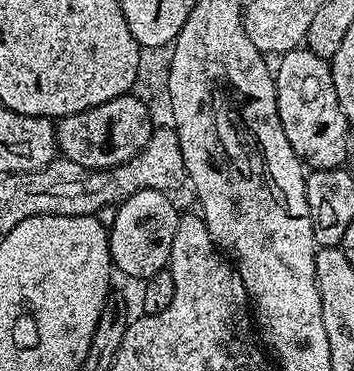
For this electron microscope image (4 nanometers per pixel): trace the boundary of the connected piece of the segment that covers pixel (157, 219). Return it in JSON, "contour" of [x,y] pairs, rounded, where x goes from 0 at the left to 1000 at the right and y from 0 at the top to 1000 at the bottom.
{"contour":[[[458,512],[379,518],[353,544],[325,558],[316,609],[302,612],[305,666],[319,720],[362,749],[404,755],[435,733],[466,725],[480,701],[480,668],[492,658],[492,625],[503,617],[511,569]]]}

